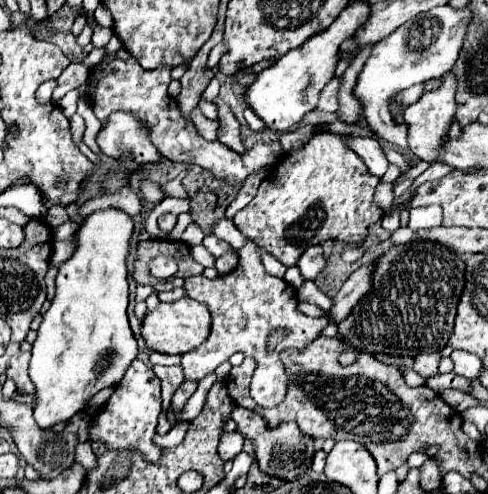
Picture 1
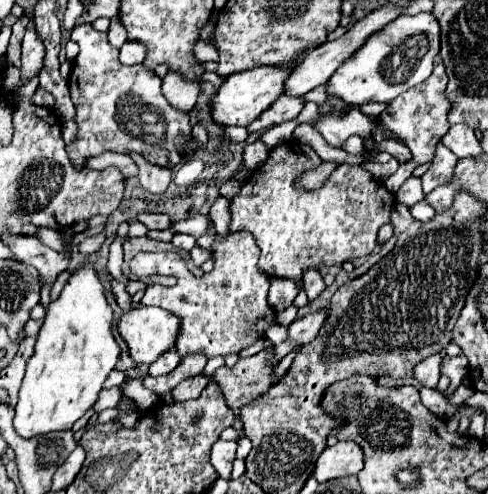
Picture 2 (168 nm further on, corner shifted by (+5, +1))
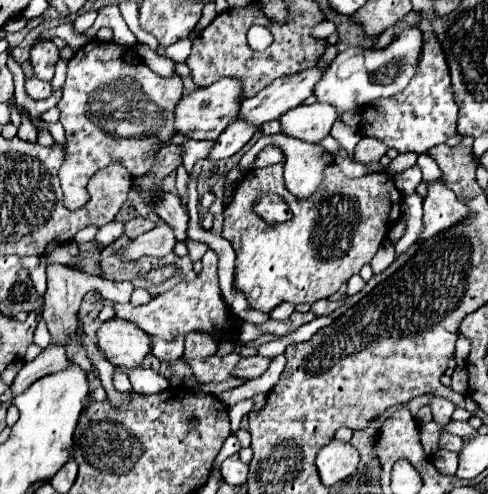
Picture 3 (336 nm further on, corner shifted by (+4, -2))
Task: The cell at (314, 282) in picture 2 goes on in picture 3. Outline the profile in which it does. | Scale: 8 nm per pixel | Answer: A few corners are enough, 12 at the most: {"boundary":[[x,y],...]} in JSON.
{"boundary":[[316,300],[310,310],[326,316],[343,305],[343,301]]}

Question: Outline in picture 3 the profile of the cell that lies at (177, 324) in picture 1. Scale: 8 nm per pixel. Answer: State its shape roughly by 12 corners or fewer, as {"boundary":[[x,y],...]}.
{"boundary":[[120,318],[104,322],[98,344],[124,370],[142,364],[152,334]]}

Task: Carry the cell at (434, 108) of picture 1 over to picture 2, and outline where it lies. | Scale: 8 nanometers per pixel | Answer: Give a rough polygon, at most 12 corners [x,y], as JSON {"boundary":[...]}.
{"boundary":[[443,147],[435,149],[423,179],[423,193],[445,185],[453,177],[457,157]]}

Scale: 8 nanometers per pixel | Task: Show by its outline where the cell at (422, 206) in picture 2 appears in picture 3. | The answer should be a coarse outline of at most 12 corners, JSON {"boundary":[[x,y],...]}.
{"boundary":[[404,196],[402,220],[406,232],[395,245],[395,258],[418,240],[422,196]]}

